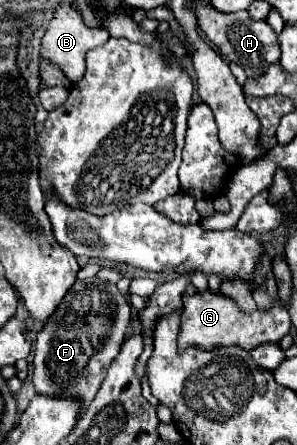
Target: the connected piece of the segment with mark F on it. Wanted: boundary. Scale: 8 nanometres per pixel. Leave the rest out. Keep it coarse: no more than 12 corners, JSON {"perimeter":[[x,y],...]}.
{"perimeter":[[77,280],[37,334],[35,392],[79,400],[119,354],[131,308]]}

